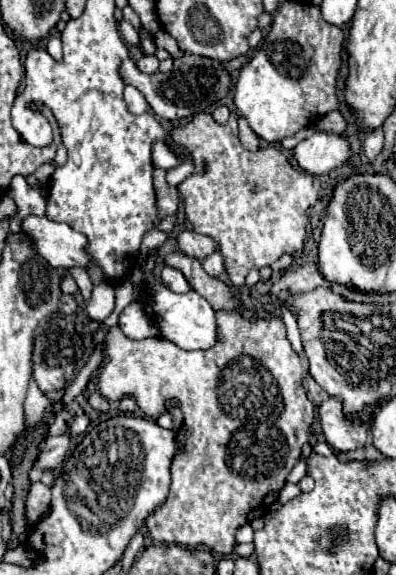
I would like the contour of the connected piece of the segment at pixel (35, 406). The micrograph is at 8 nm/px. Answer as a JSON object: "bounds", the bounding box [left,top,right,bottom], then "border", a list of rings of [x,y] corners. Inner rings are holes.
{"bounds":[24,379,50,429],"border":[[[30,379],[30,387],[26,393],[26,401],[24,401],[24,415],[26,415],[28,429],[34,429],[38,423],[42,423],[42,417],[48,407],[50,407],[50,399],[46,397],[46,393],[38,389],[36,381]]]}

